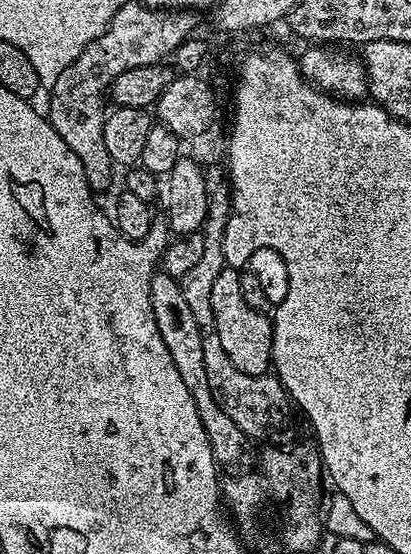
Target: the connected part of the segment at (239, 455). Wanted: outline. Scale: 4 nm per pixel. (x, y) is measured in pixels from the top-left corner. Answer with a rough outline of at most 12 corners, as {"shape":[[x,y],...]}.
{"shape":[[155,271],[156,330],[214,461],[249,465],[248,437],[208,386],[200,326],[181,283]]}

